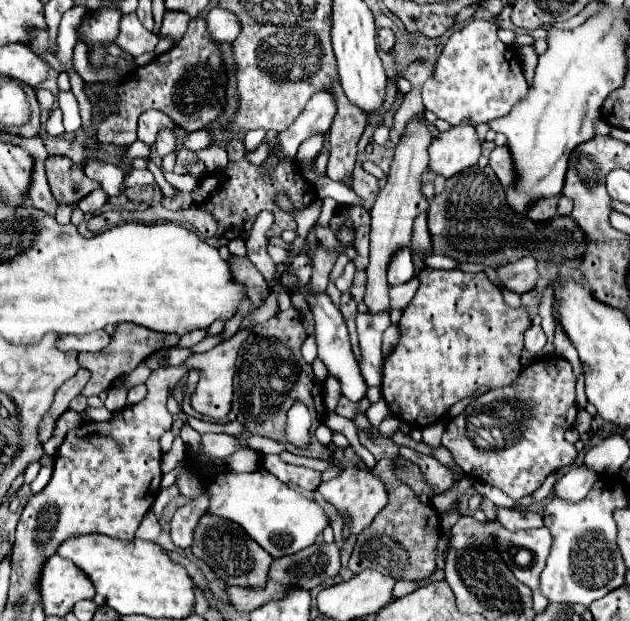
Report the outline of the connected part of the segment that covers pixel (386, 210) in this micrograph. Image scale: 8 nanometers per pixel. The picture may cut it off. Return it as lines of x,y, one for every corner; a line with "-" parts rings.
420,118
418,122
408,124
406,136
400,140
400,144
398,144
398,148
394,152
388,182
380,190
380,194
376,198
376,204
374,204
372,212
370,212
372,214
370,264
366,268
368,284
366,284
366,296
364,296
364,302
366,302
370,314
378,314
378,312
388,310
388,288
390,288
388,282
386,282
388,262
390,262
396,248
410,246
414,218
428,210
428,200
422,196
420,184
422,184
422,172
428,168
428,160
430,160
428,158
430,140
432,140
432,134
430,134
430,128
428,128
424,118

